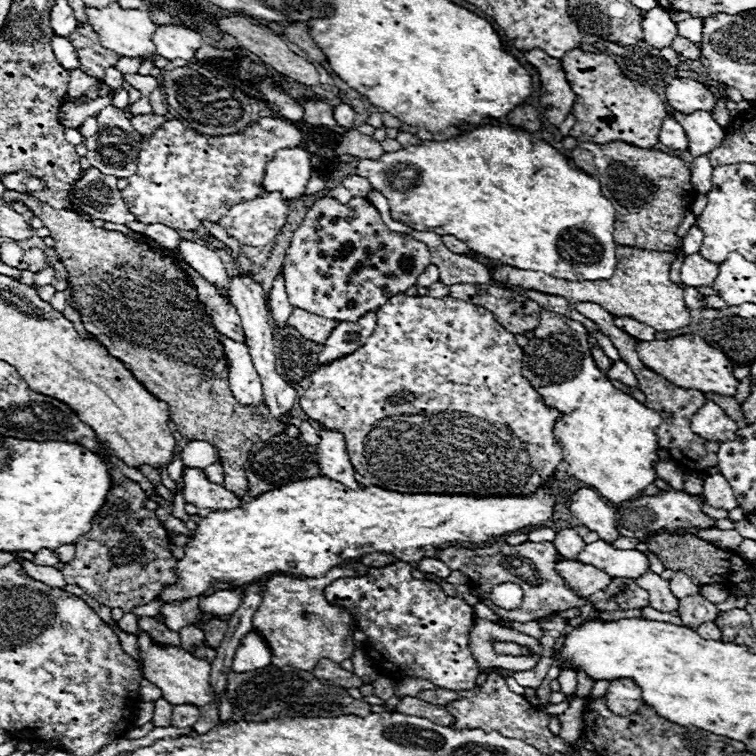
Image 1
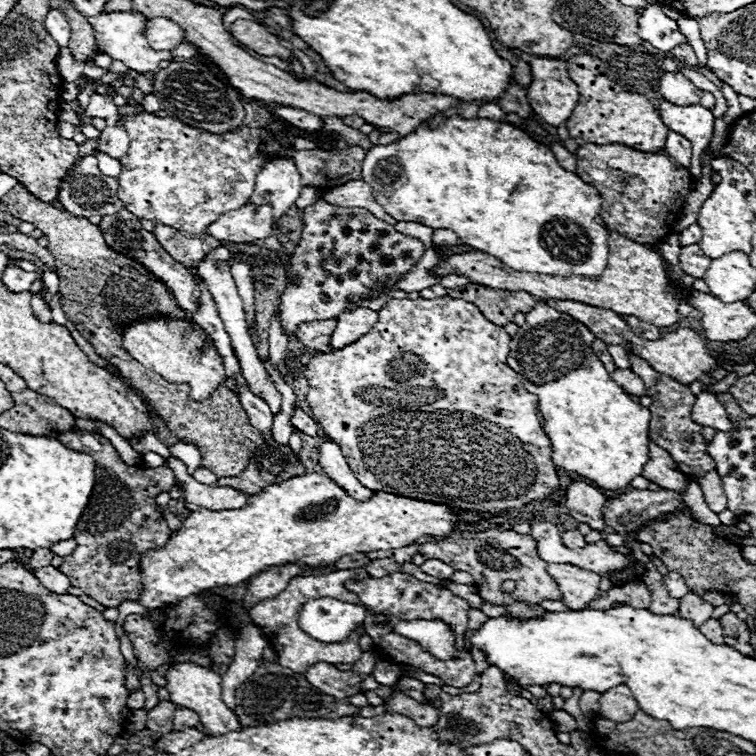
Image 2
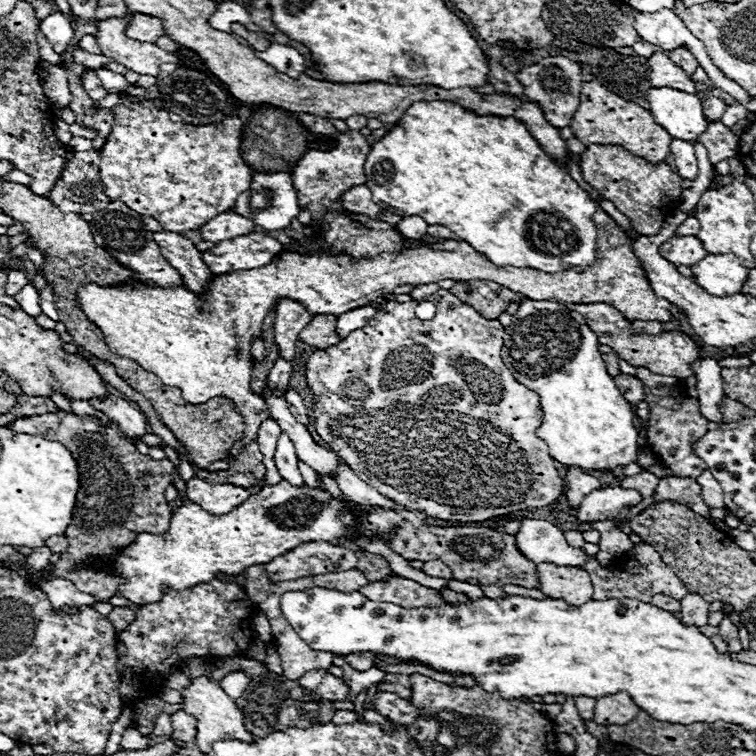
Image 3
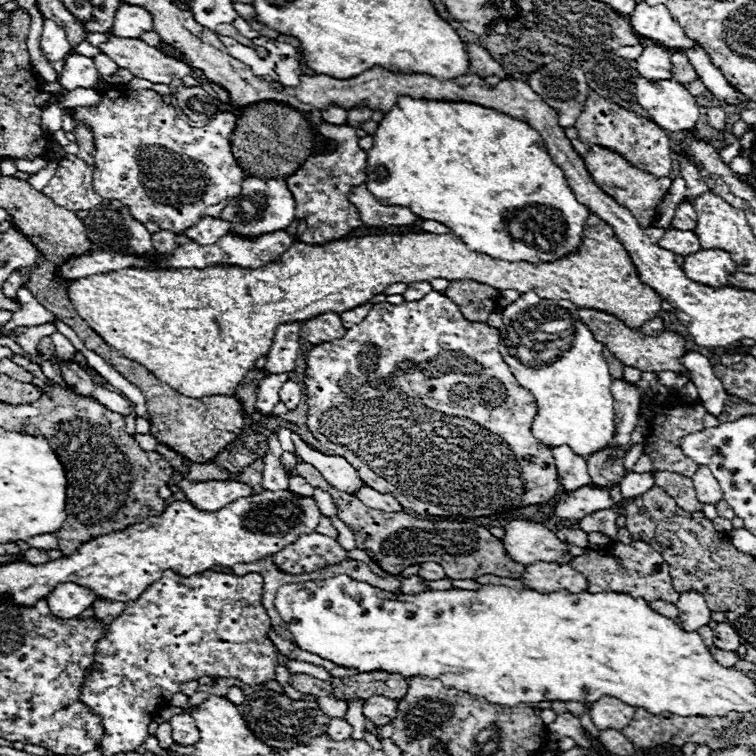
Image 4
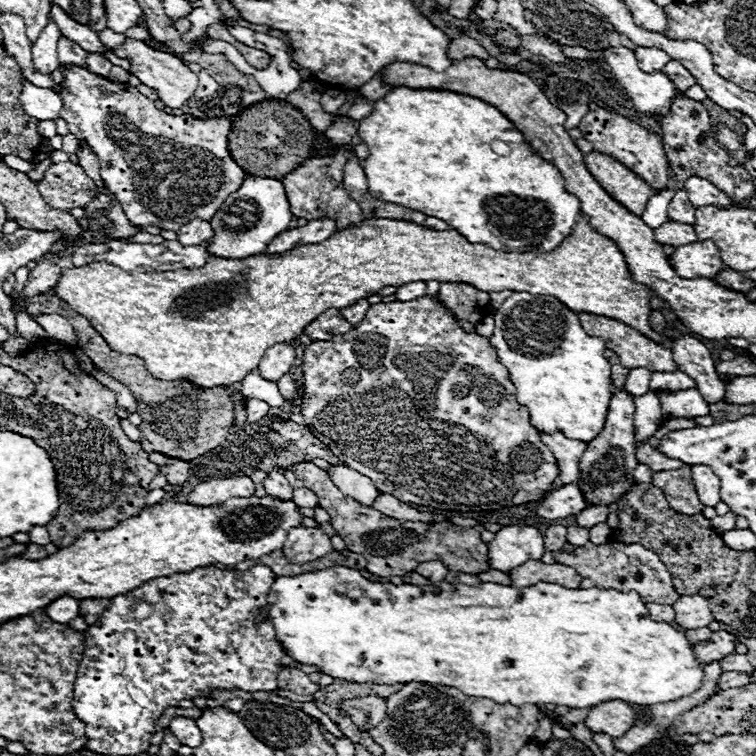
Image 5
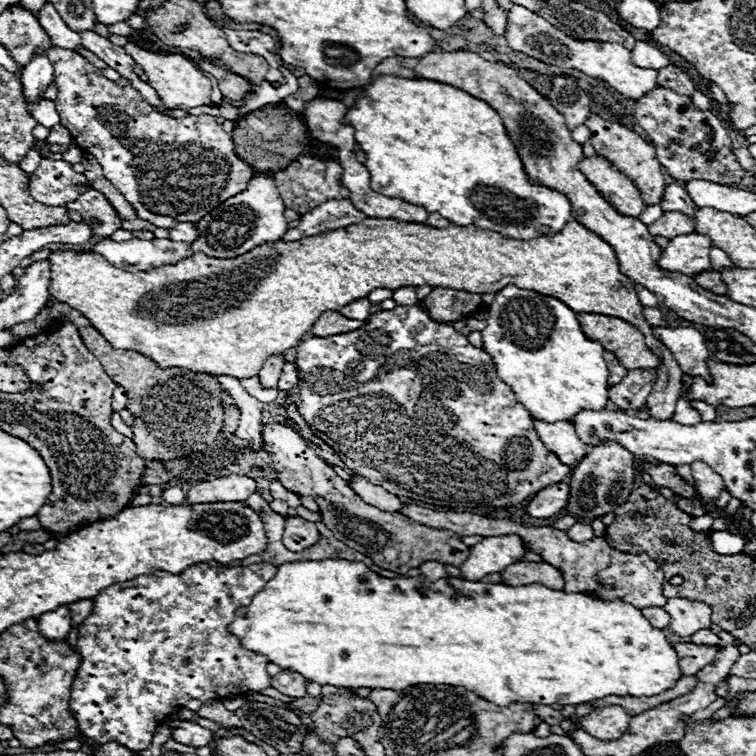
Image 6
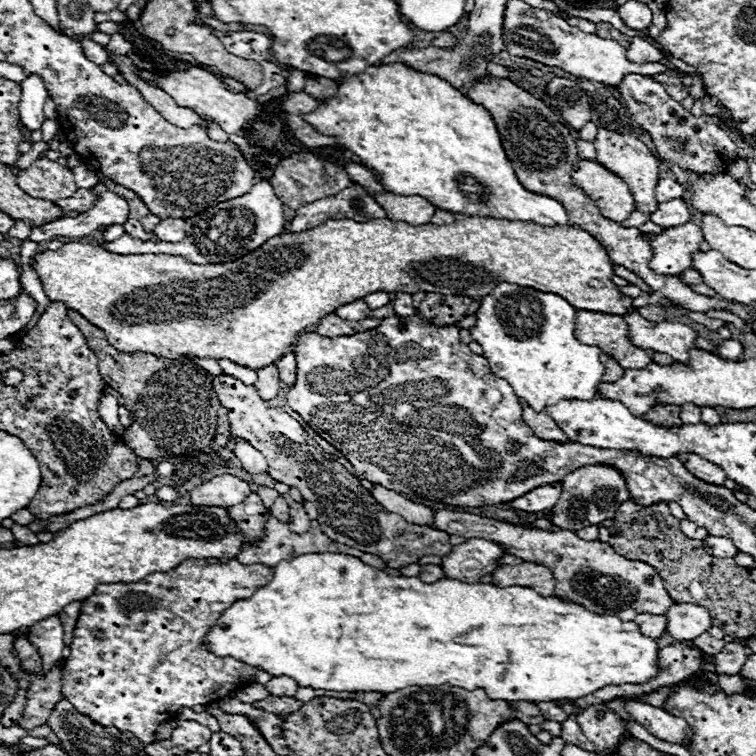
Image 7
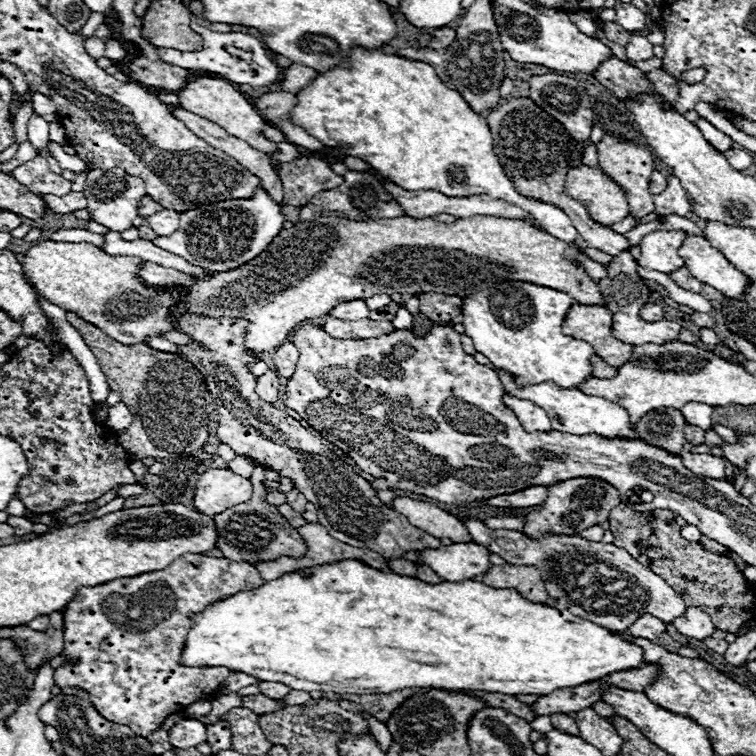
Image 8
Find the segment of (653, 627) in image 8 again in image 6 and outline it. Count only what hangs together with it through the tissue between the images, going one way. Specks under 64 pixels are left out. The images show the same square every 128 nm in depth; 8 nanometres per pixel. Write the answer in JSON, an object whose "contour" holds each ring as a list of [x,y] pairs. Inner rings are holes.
{"contour":[[[656,606],[654,608],[644,608],[642,614],[646,616],[646,620],[650,620],[650,624],[654,628],[666,628],[670,624],[670,616],[664,608],[656,608]]]}

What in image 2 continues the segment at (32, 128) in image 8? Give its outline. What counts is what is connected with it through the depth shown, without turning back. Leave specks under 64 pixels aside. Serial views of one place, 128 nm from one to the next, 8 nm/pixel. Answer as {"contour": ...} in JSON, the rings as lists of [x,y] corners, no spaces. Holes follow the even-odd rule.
{"contour":[[[50,10],[46,14],[46,32],[50,32],[50,36],[54,38],[54,42],[64,48],[68,46],[68,40],[70,40],[70,24],[66,20],[66,16],[60,12],[60,10]]]}

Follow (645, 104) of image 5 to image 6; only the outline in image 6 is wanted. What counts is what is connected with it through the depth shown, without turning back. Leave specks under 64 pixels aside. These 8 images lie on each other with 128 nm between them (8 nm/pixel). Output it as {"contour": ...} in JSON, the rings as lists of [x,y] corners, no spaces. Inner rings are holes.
{"contour":[[[514,4],[508,14],[508,26],[506,26],[506,42],[512,50],[524,52],[544,64],[560,66],[560,68],[572,68],[578,72],[584,72],[590,78],[606,80],[614,90],[624,94],[626,98],[638,100],[648,90],[656,88],[656,70],[652,68],[638,68],[630,60],[630,50],[616,42],[600,42],[600,40],[578,40],[572,36],[566,36],[562,30],[554,28],[548,20],[534,14],[532,10]]]}

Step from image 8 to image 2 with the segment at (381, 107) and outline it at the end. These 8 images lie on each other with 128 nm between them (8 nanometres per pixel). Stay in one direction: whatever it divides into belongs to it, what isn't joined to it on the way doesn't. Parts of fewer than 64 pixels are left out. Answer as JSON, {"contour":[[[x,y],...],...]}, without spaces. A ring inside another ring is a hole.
{"contour":[[[440,112],[430,116],[428,120],[424,120],[414,132],[410,132],[408,136],[398,138],[392,144],[376,144],[374,148],[368,150],[366,160],[362,164],[362,178],[364,182],[372,188],[372,196],[376,198],[376,202],[398,222],[420,222],[424,226],[430,228],[450,228],[458,234],[458,238],[468,244],[474,250],[486,252],[494,258],[498,258],[500,262],[504,262],[506,266],[520,270],[520,272],[538,272],[538,274],[550,274],[550,276],[586,276],[586,278],[594,278],[600,276],[606,268],[608,262],[608,234],[606,230],[594,222],[594,218],[600,214],[600,206],[602,206],[602,198],[598,196],[596,188],[582,182],[578,174],[564,170],[558,160],[554,158],[552,150],[540,142],[536,142],[534,138],[530,138],[524,130],[506,124],[506,122],[496,122],[496,120],[488,120],[488,118],[474,118],[474,120],[466,120],[462,116],[450,116],[444,118]]]}

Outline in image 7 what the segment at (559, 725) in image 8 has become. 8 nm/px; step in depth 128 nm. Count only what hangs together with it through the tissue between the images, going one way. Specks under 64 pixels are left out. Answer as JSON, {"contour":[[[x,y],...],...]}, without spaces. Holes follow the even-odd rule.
{"contour":[[[568,718],[568,720],[564,720],[564,722],[562,722],[560,738],[564,738],[566,742],[572,742],[572,744],[576,744],[576,746],[580,746],[580,748],[584,748],[584,750],[594,750],[592,742],[582,734],[580,726],[576,724],[576,720],[570,720],[570,718]]]}

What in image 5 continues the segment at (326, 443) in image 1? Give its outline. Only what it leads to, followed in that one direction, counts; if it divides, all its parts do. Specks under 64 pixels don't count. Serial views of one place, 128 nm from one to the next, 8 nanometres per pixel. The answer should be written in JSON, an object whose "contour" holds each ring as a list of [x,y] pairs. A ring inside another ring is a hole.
{"contour":[[[380,494],[372,506],[374,510],[384,512],[386,516],[394,516],[394,518],[402,518],[402,520],[410,520],[410,522],[434,522],[434,514],[430,512],[420,512],[416,508],[410,508],[408,504],[400,502],[398,498],[390,496],[390,494]]]}

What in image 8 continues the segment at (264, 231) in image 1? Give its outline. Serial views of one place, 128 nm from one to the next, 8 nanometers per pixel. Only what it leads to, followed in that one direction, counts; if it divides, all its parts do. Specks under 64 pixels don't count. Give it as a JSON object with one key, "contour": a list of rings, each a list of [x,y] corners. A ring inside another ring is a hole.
{"contour":[[[162,210],[162,212],[156,212],[152,216],[148,216],[148,224],[150,228],[158,234],[158,236],[168,236],[172,234],[176,228],[178,228],[178,218],[180,218],[180,212],[174,212],[174,210]]]}

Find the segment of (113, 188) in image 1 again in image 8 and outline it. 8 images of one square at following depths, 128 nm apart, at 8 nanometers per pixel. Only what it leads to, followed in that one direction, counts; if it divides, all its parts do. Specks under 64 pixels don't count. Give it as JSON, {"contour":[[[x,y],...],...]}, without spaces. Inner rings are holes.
{"contour":[[[36,156],[34,160],[18,166],[12,172],[12,176],[34,194],[66,196],[70,194],[70,186],[72,186],[70,180],[64,180],[62,176],[56,176],[54,172],[50,172],[48,162],[42,156]]]}

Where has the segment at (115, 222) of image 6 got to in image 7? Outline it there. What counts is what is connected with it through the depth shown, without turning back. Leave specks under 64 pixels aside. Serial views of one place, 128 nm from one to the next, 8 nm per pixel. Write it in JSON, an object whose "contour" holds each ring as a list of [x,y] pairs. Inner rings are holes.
{"contour":[[[80,188],[78,192],[74,192],[74,196],[70,196],[70,200],[56,200],[54,204],[60,206],[64,212],[70,212],[70,210],[86,212],[88,208],[94,206],[94,200],[96,200],[96,198],[90,194],[90,190]]]}

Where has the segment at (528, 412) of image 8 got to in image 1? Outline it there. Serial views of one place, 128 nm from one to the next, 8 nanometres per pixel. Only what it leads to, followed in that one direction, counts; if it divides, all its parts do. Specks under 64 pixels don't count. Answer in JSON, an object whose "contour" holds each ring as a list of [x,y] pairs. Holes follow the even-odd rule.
{"contour":[[[580,488],[572,494],[570,512],[590,530],[598,532],[598,536],[606,542],[614,542],[620,534],[616,530],[614,510],[596,494],[592,488]]]}

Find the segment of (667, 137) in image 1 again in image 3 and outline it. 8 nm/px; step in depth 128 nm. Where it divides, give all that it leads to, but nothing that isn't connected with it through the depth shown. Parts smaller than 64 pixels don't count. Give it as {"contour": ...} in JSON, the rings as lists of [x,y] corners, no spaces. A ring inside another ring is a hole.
{"contour":[[[672,140],[670,144],[670,152],[674,158],[674,164],[678,168],[678,174],[684,180],[694,180],[698,176],[698,160],[694,156],[694,146],[692,142],[686,140]]]}

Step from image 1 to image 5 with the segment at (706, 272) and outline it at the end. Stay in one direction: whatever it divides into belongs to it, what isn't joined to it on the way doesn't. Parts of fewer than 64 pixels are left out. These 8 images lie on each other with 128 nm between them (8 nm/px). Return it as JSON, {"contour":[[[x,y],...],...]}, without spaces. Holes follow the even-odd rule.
{"contour":[[[668,220],[668,222],[664,222],[662,226],[658,226],[658,228],[654,230],[654,238],[656,238],[660,244],[680,246],[680,244],[690,244],[690,242],[694,242],[694,240],[696,240],[696,234],[694,234],[694,226]]]}

